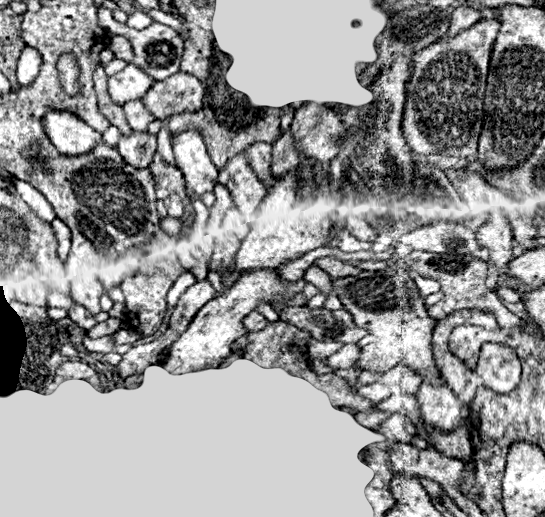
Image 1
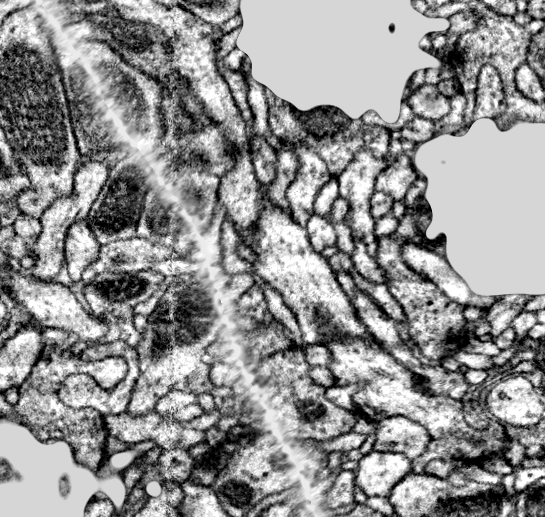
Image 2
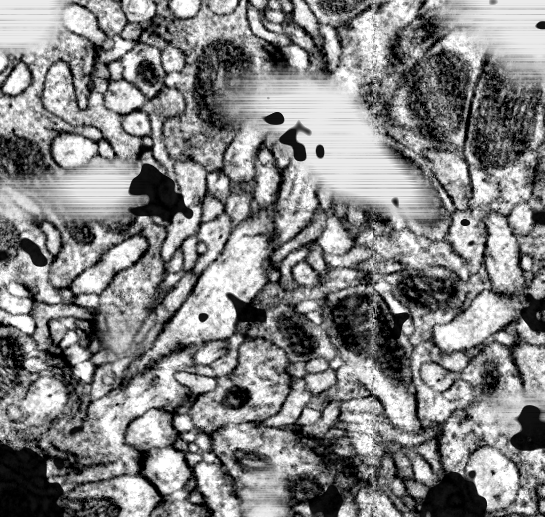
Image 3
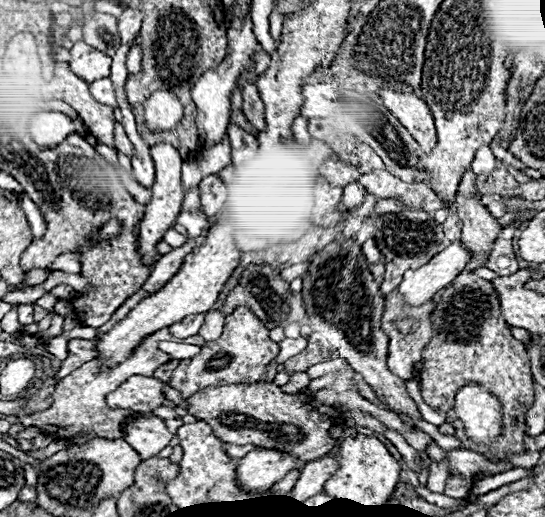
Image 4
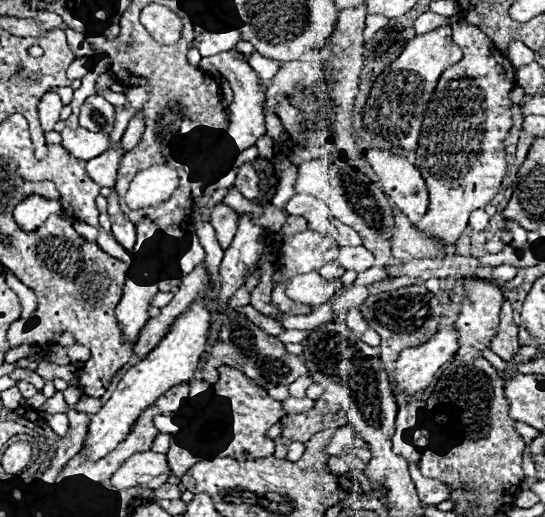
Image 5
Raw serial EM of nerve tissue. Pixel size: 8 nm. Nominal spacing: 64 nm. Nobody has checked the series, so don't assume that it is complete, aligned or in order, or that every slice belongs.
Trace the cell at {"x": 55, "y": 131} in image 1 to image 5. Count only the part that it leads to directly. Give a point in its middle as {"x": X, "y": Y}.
{"x": 29, "y": 214}

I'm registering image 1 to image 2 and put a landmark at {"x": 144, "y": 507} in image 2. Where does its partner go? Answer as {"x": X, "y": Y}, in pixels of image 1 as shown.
{"x": 429, "y": 506}

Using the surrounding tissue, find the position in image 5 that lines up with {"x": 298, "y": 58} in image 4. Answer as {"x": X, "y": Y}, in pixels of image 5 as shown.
{"x": 299, "y": 125}

